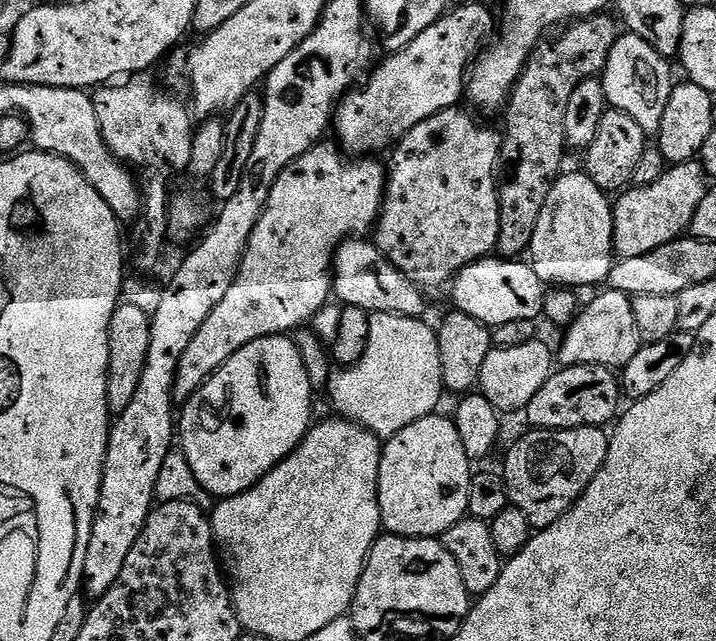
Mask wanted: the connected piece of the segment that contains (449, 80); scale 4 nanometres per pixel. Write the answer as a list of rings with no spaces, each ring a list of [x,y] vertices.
[[[484,4],[456,6],[445,12],[434,26],[422,30],[401,52],[391,53],[381,64],[379,61],[359,85],[360,92],[349,91],[334,113],[334,132],[336,128],[343,151],[376,154],[379,148],[391,149],[418,122],[426,122],[426,118],[442,110],[457,107],[460,96],[462,100],[466,92],[470,65],[497,24],[497,17],[495,20]]]

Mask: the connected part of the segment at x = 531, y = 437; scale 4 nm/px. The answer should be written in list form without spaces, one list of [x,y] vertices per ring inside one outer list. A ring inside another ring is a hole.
[[[604,428],[528,430],[504,460],[502,475],[511,507],[522,510],[533,530],[548,528],[572,505],[602,470],[608,453],[609,433]]]

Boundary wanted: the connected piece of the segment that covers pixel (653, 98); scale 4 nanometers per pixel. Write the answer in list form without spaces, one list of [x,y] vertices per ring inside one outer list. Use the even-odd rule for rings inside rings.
[[[631,34],[617,35],[614,46],[608,55],[608,61],[602,73],[604,93],[609,105],[617,112],[624,112],[645,134],[659,133],[662,114],[666,114],[666,102],[674,87],[672,68],[669,61],[650,42]]]

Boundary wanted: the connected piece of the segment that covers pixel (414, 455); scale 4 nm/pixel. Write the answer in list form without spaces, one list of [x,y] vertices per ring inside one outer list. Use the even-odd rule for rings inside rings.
[[[433,414],[426,418],[418,418],[418,422],[410,422],[406,430],[398,430],[398,434],[387,437],[380,454],[380,469],[378,470],[378,502],[380,503],[380,522],[385,533],[394,536],[414,536],[417,538],[440,538],[449,532],[454,525],[468,516],[468,503],[470,502],[470,482],[474,475],[473,461],[468,459],[466,450],[462,446],[462,438],[458,438],[455,419],[448,420],[441,414]]]

